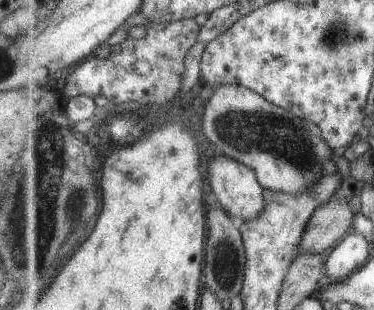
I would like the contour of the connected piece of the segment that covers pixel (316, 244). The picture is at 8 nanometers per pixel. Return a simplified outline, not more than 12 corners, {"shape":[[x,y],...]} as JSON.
{"shape":[[349,198],[313,214],[295,258],[330,252],[352,232]]}

